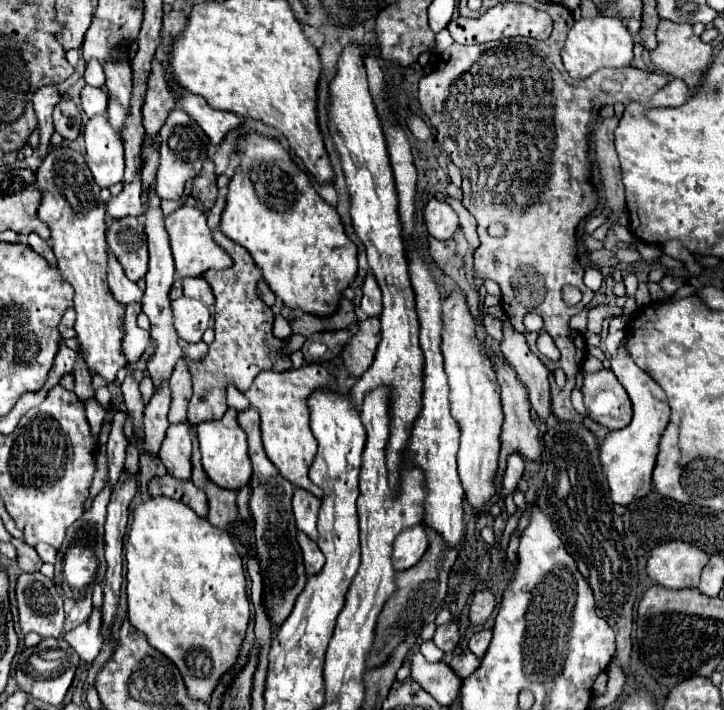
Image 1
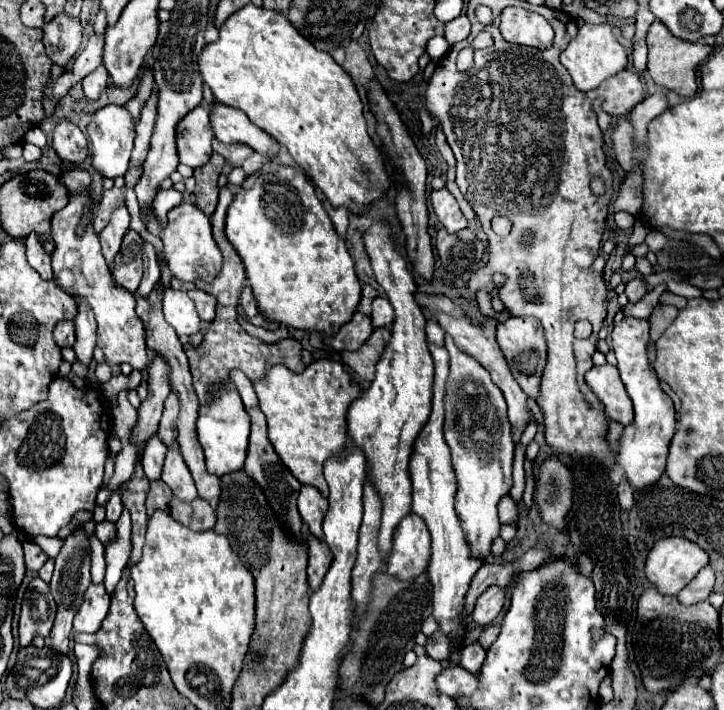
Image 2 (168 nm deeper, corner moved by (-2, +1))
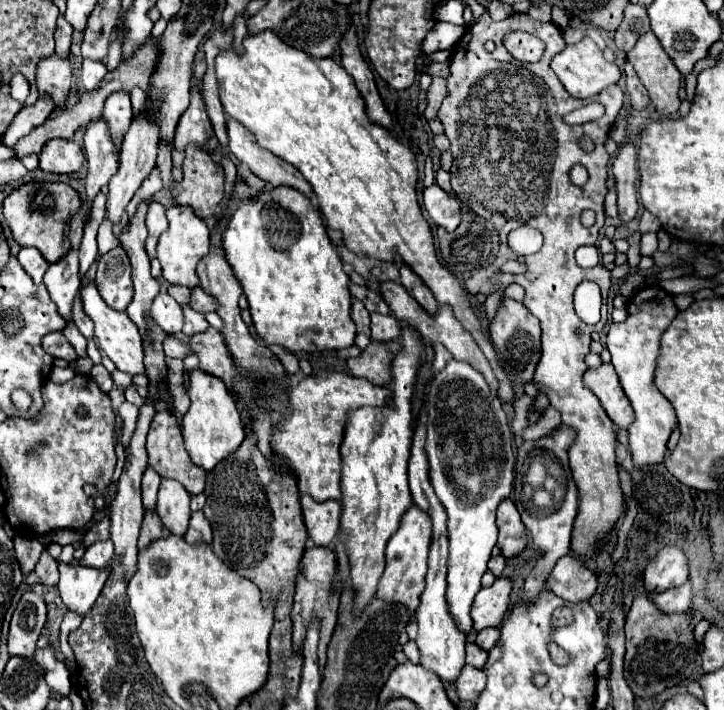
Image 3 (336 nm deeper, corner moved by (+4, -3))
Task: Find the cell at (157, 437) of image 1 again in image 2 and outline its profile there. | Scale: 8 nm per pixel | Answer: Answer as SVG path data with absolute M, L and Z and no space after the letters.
M155 433L145 449L143 449L143 455L141 455L141 465L143 465L143 471L147 475L147 479L159 479L161 477L161 469L163 469L163 461L165 461L165 453L167 453L167 447L163 445L163 441L159 439L159 435Z

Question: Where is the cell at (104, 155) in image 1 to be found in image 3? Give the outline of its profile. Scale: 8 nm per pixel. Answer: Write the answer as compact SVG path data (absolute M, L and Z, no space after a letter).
M113 93L109 101L105 101L103 117L111 129L111 139L117 147L121 147L123 135L127 133L131 121L133 121L133 109L129 101L129 93Z

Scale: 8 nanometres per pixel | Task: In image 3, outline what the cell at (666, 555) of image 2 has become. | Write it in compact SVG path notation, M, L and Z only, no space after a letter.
M665 545L649 561L643 577L643 587L647 593L667 591L679 587L689 579L689 565L685 553L675 545Z

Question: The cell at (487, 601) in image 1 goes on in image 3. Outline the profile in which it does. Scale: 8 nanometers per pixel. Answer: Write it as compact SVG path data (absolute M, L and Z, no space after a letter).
M499 577L491 587L483 587L477 593L471 609L475 631L501 625L509 607L511 589L513 589L513 581L507 577Z

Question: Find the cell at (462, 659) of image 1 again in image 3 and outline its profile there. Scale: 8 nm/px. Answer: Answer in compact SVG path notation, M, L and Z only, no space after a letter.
M467 643L467 663L469 663L469 665L473 665L473 667L477 667L477 669L483 669L487 657L489 657L487 651L483 651L483 649L477 647L475 643Z

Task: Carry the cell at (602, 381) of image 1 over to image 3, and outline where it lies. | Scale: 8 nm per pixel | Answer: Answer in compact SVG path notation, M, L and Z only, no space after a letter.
M603 363L597 369L587 369L583 377L585 385L597 395L603 409L607 411L609 419L619 427L627 429L633 423L633 407L625 397L619 377L611 363Z

